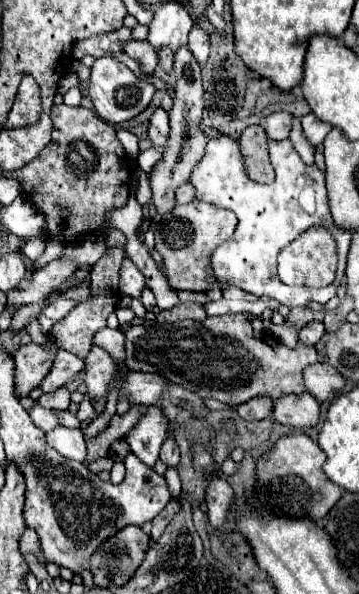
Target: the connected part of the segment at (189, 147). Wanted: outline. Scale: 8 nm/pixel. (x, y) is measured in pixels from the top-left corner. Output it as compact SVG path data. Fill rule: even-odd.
M183 46L179 52L175 52L173 76L175 76L175 98L173 98L173 108L169 112L171 132L167 136L167 144L161 150L163 158L149 172L149 182L151 182L151 192L153 192L153 204L159 210L159 214L171 212L171 208L175 206L175 190L181 184L185 184L185 182L191 180L189 176L193 174L195 164L203 158L205 146L207 146L207 140L209 140L207 134L201 130L203 110L205 110L201 68L193 60L193 56L191 56L191 52L189 52L187 46Z

